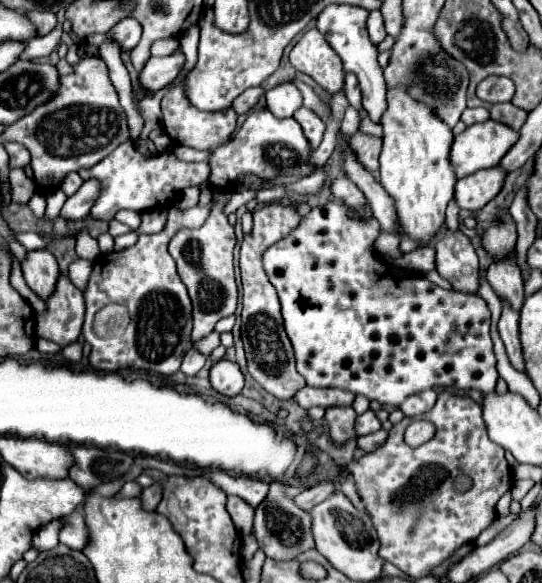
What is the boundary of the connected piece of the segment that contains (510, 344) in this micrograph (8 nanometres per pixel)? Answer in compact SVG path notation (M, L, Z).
M502 304L502 306L504 306L504 310L502 310L502 318L498 322L500 338L506 346L506 352L508 352L508 358L512 362L512 366L518 372L526 372L524 358L522 358L522 348L520 348L520 338L518 338L518 314L508 304Z

